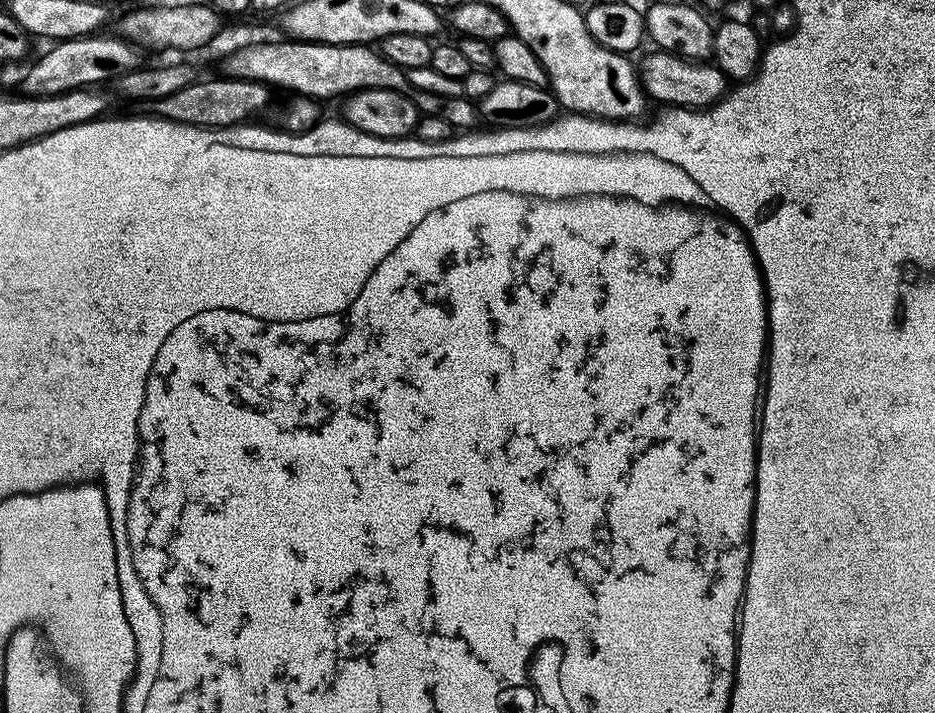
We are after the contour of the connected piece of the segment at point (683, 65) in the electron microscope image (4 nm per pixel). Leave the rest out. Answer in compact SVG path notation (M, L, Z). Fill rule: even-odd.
M651 50L638 64L638 77L645 97L657 100L672 110L703 110L712 107L729 91L730 80L723 70L710 62L693 62L673 52Z

